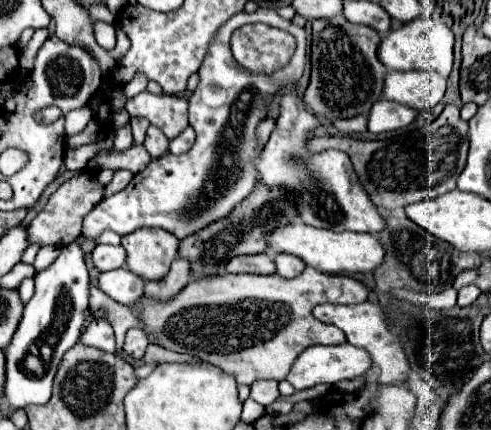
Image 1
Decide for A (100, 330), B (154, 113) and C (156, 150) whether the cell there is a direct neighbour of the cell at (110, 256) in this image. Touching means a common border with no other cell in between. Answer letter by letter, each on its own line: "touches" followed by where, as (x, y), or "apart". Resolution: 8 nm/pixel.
A: apart
B: apart
C: apart

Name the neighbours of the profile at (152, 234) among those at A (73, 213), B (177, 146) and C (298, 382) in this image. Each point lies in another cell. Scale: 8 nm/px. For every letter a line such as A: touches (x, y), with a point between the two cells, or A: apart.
A: apart
B: apart
C: apart

